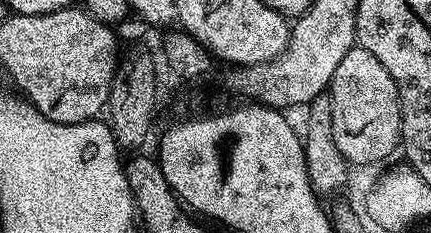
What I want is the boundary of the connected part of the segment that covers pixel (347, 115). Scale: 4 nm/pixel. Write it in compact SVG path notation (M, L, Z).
M355 45L354 49L348 52L348 56L344 56L344 60L340 60L340 68L336 68L336 72L332 76L328 93L332 104L332 136L336 140L336 148L340 150L340 156L346 159L351 167L370 166L373 162L382 162L393 150L399 149L402 140L402 109L398 99L398 84L392 80L392 76L388 76L384 64L380 64L380 60L376 60L376 56L372 56L372 52L368 52L362 46Z

